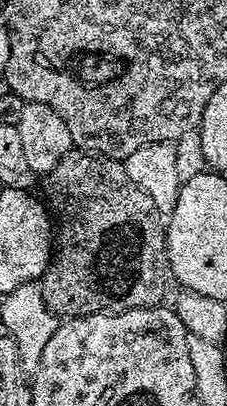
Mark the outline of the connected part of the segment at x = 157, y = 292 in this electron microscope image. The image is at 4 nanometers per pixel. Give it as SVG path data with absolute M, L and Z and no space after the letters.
M74 148L67 156L63 156L63 160L59 160L59 164L55 164L50 174L44 175L43 182L43 198L55 219L53 253L49 267L39 279L43 304L47 304L50 312L64 320L118 310L145 310L148 306L158 305L165 294L163 259L166 257L166 227L151 196L144 194L131 181L124 165L116 158Z

